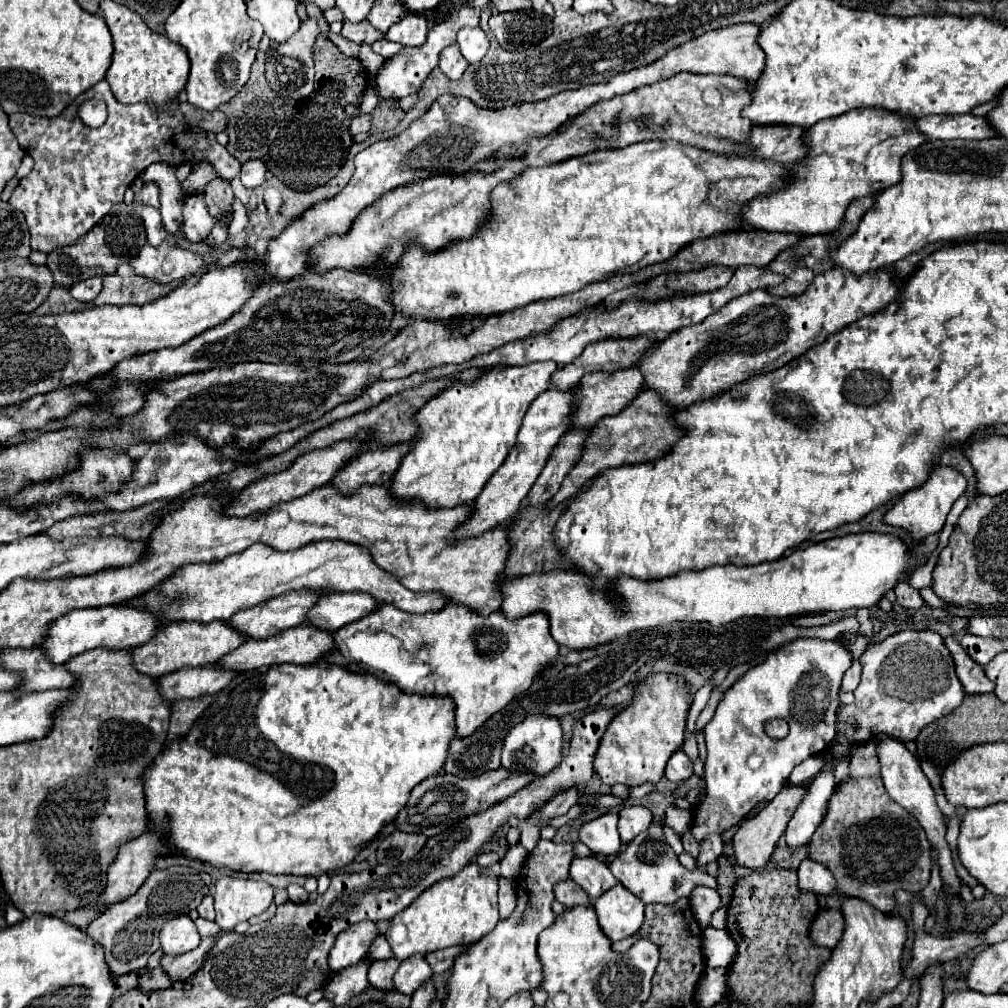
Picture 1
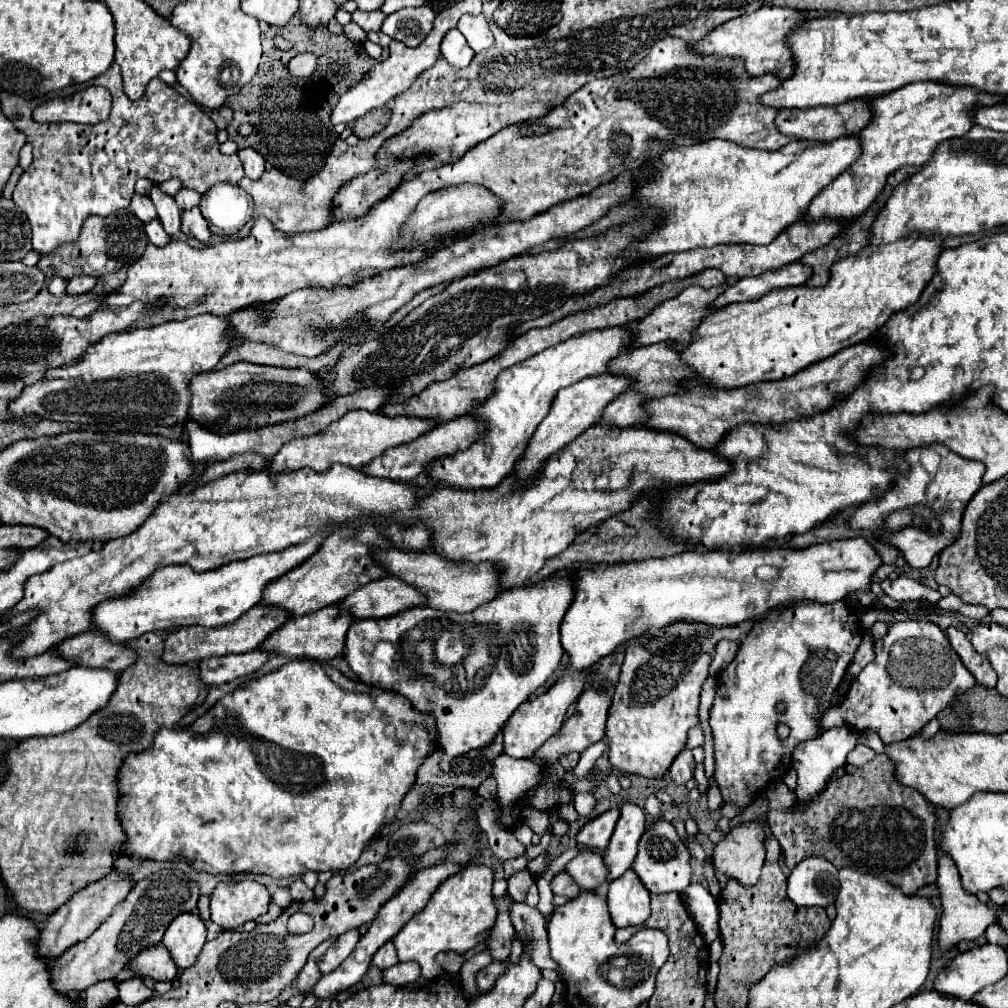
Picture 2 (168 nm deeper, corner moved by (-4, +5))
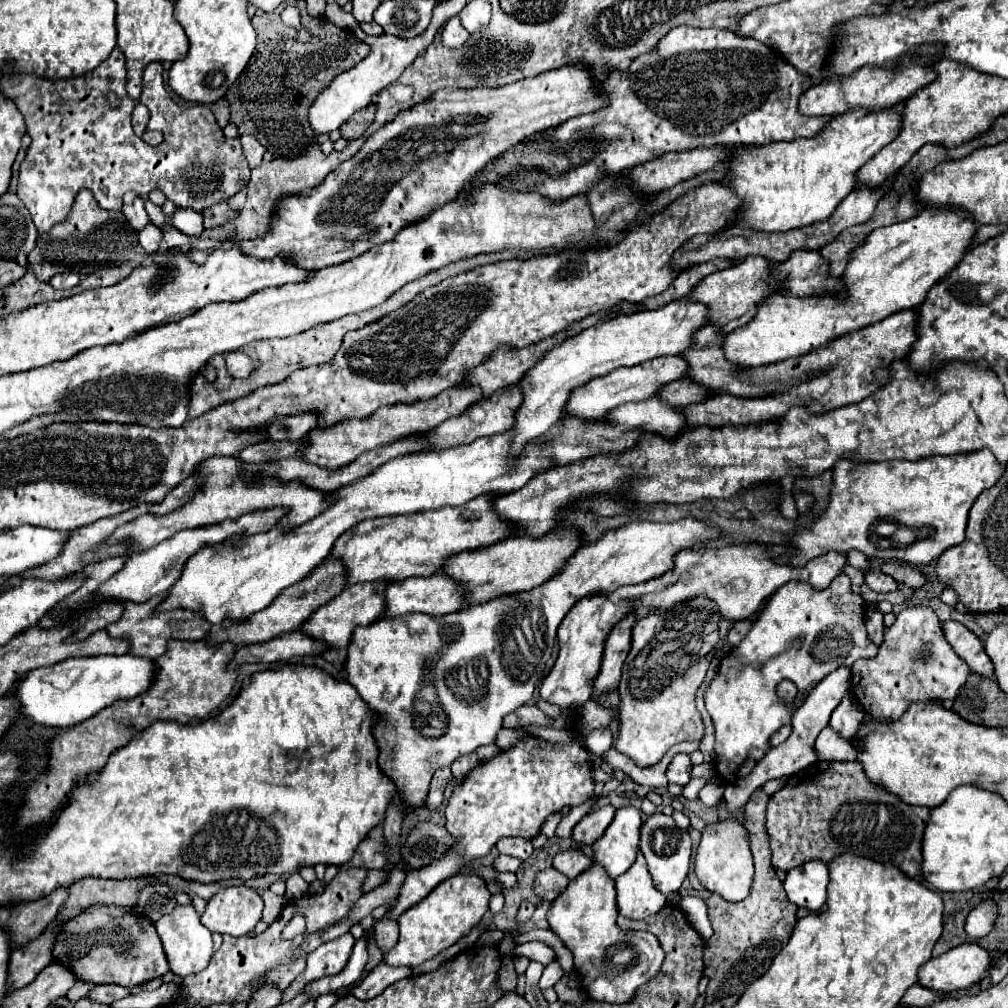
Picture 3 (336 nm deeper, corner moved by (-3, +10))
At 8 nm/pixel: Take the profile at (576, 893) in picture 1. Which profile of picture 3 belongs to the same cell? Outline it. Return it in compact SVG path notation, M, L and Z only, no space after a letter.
M546 868L536 874L532 888L536 896L542 898L542 902L554 902L564 892L566 884L568 884L568 878L562 872L554 868Z

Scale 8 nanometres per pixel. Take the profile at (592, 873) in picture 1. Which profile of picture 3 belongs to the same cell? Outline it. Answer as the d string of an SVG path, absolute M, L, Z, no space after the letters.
M564 850L564 852L558 852L554 856L554 862L552 866L556 870L560 870L562 874L566 874L568 878L576 878L578 874L582 874L588 866L592 864L592 858L588 858L586 854L582 854L580 850Z

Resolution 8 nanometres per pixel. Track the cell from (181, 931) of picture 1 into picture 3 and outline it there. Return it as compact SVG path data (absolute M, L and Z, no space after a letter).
M192 904L176 906L170 914L164 914L156 922L156 930L158 930L160 940L164 944L168 966L176 976L184 978L184 976L196 974L208 966L210 956L212 956L212 934L210 934L210 930L206 930L206 926L202 926L200 916L196 914Z

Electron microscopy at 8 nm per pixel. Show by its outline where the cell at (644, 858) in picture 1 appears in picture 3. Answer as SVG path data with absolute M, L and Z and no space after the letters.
M656 812L652 816L646 818L646 822L642 824L642 836L640 836L640 850L648 862L648 870L654 878L654 886L662 892L662 894L672 894L678 892L678 888L682 886L682 882L688 876L688 868L690 868L690 856L692 856L692 842L686 830L678 828L672 820L672 816L666 816L662 812Z

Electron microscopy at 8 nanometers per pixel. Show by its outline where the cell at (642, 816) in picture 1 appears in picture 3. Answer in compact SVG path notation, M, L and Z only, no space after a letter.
M634 806L618 808L616 818L602 838L594 842L594 860L600 862L612 878L618 878L636 860L640 844L642 816Z

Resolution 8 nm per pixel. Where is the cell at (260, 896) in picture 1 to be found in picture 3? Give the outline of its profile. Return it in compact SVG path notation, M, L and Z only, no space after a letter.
M246 886L224 888L208 902L202 924L210 932L230 934L234 938L246 936L262 918L262 898Z

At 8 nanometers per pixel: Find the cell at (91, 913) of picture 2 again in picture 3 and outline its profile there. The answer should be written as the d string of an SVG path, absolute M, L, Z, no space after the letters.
M48 928L38 940L30 942L30 946L10 952L6 980L6 986L10 990L18 990L30 984L36 974L50 964L50 934L54 934L54 928Z

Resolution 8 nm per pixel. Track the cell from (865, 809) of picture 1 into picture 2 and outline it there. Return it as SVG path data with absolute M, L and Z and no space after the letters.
M875 755L875 759L865 763L863 767L855 765L839 767L833 773L831 781L827 783L827 789L821 795L817 795L809 805L793 807L789 813L769 811L767 823L781 843L785 865L789 869L793 869L805 857L817 855L829 859L837 869L851 867L855 871L881 877L897 885L905 895L913 895L917 889L935 883L937 871L937 851L933 841L935 815L931 815L931 805L927 805L927 799L919 791L905 787L897 781L895 763L887 755Z

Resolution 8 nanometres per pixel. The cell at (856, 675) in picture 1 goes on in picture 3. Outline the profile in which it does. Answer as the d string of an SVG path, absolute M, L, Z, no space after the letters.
M870 606L866 612L866 630L868 630L870 640L876 646L880 646L884 640L884 622L882 620L884 620L884 614L876 606Z

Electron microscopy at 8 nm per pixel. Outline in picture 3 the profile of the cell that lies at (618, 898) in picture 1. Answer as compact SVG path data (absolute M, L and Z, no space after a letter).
M642 852L638 854L630 870L626 870L622 876L616 878L616 890L618 890L620 914L632 920L648 918L658 910L662 910L666 904L666 896L660 894L652 884Z

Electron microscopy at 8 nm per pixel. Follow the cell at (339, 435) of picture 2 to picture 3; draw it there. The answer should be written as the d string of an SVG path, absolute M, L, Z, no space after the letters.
M452 386L448 390L444 390L442 394L428 398L428 400L416 400L412 404L394 404L394 406L386 406L382 410L376 410L370 418L366 420L344 420L338 426L332 428L316 428L310 430L308 440L310 444L302 450L302 456L312 462L318 464L322 468L342 468L346 464L350 464L352 460L356 460L360 454L382 446L382 444L390 444L398 438L404 438L412 432L428 432L434 430L436 426L440 426L444 420L462 414L468 406L472 406L474 402L482 400L484 394L478 386Z

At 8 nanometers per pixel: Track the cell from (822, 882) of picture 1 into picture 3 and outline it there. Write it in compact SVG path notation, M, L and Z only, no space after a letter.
M808 862L786 874L784 890L788 900L808 910L818 910L826 902L828 866L824 862Z

